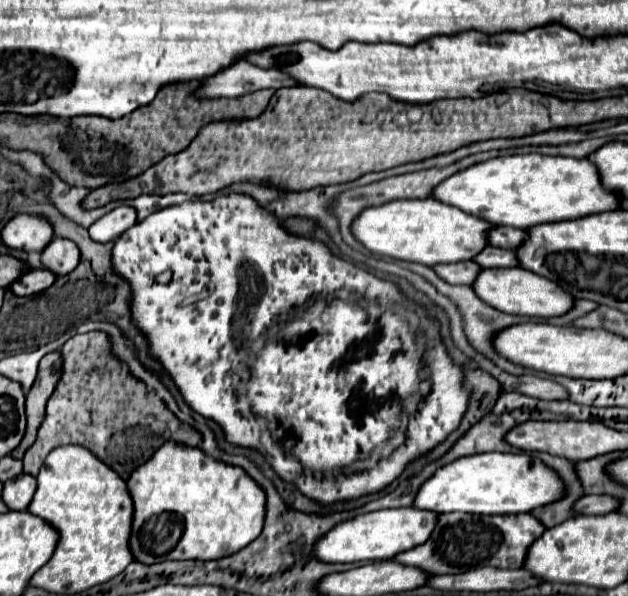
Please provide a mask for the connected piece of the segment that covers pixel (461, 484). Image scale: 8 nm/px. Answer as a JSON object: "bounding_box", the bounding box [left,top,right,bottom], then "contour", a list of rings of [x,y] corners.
{"bounding_box":[413,452,565,514],"contour":[[[487,452],[487,454],[473,454],[465,458],[457,458],[453,464],[441,466],[415,494],[413,506],[419,510],[431,512],[473,512],[473,514],[521,514],[531,512],[533,508],[545,506],[565,494],[563,482],[559,476],[547,468],[539,458],[531,458],[527,454],[501,454],[501,452]]]}

